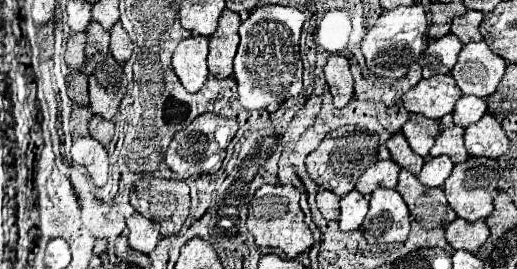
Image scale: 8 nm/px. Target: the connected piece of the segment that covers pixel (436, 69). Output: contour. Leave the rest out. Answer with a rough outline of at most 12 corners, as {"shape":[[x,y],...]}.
{"shape":[[452,33],[430,41],[422,77],[450,73],[462,43]]}

